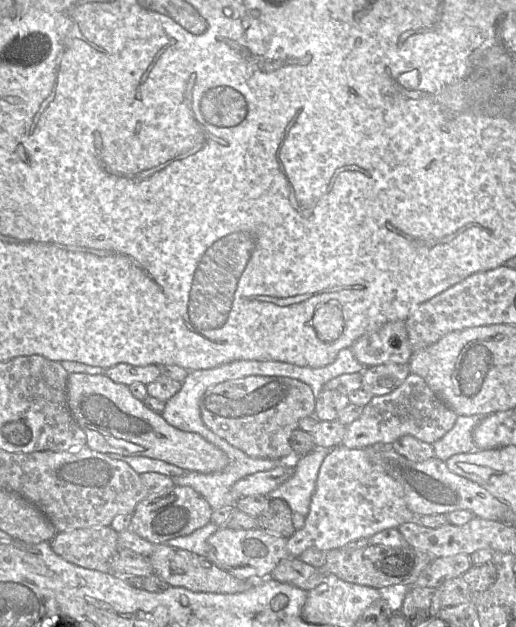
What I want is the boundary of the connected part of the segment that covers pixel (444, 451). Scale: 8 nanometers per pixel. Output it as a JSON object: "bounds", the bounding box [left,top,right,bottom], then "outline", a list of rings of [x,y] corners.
{"bounds":[432,416,484,462],"outline":[[[458,416],[453,428],[432,444],[434,457],[446,462],[451,456],[475,451],[473,432],[484,416]]]}

